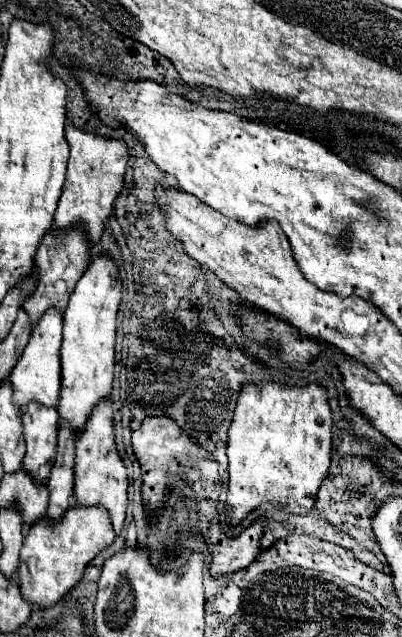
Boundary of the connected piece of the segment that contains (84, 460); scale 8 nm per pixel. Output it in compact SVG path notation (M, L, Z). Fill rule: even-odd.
M105 397L99 401L87 423L83 433L77 437L77 457L75 457L75 497L79 505L103 505L111 513L115 533L119 535L125 521L125 509L127 509L127 467L123 463L123 457L115 443L115 427L113 427L113 401L111 397Z

